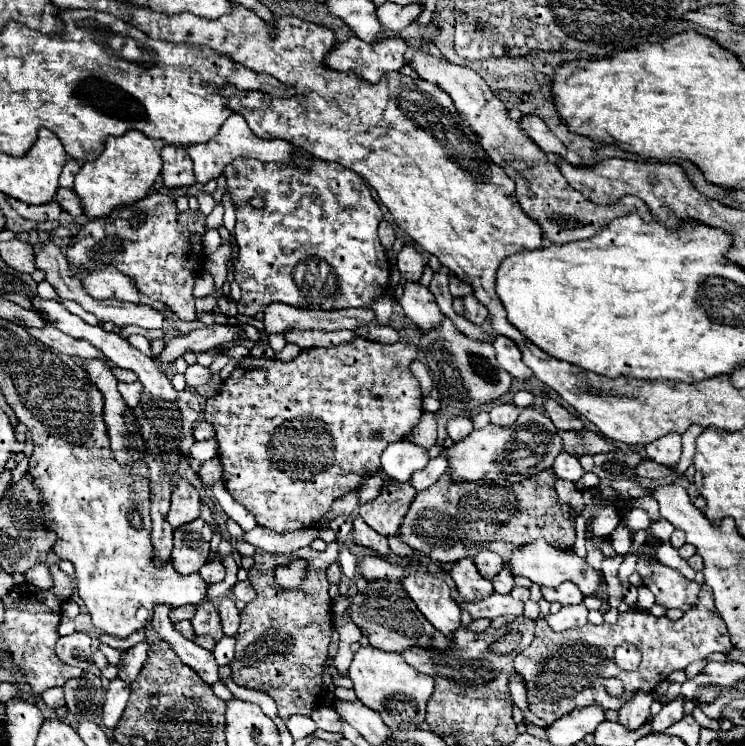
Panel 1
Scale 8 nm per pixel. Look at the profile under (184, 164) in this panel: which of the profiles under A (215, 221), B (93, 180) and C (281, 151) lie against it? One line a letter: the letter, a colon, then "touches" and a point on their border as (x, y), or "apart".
A: apart
B: touches (161, 158)
C: touches (192, 162)

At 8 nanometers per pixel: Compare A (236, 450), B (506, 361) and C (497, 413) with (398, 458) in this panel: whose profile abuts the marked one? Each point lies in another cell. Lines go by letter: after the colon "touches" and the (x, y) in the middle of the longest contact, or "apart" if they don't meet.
A: touches (385, 448)
B: apart
C: apart

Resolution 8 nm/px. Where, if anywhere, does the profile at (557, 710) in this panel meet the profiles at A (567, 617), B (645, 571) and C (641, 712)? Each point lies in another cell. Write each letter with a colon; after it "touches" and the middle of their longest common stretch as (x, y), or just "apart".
A: touches (564, 629)
B: touches (695, 599)
C: touches (632, 695)

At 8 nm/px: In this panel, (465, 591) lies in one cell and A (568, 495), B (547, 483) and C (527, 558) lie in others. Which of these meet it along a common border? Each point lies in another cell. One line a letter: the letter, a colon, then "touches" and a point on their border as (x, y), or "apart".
A: apart
B: touches (461, 559)
C: apart

